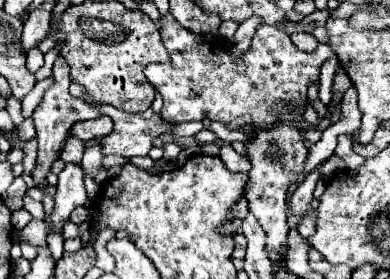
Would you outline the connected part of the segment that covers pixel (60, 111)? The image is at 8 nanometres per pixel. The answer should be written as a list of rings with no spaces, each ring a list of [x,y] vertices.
[[[58,55],[58,59],[54,61],[54,69],[52,69],[52,75],[56,79],[54,87],[48,89],[44,93],[44,99],[42,103],[36,107],[32,119],[34,119],[34,125],[36,125],[36,139],[38,139],[38,161],[36,161],[36,167],[32,171],[32,179],[36,183],[36,187],[40,189],[42,185],[46,185],[46,177],[50,173],[50,167],[52,163],[60,157],[60,147],[66,139],[66,133],[68,129],[76,123],[76,121],[86,121],[86,119],[96,119],[100,113],[96,113],[94,109],[90,109],[84,101],[80,99],[74,99],[70,93],[68,93],[68,85],[70,85],[70,69],[64,61],[64,57]]]

